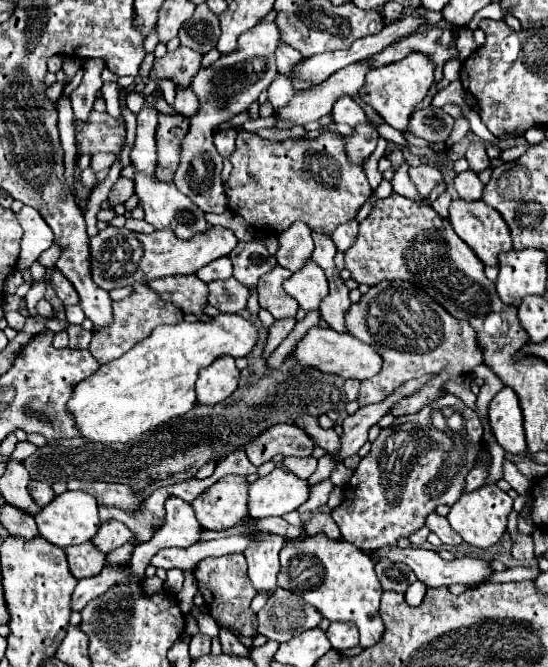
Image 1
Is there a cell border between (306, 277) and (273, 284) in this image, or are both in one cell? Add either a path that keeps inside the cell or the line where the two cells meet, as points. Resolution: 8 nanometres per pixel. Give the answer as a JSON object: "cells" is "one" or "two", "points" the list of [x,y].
{"cells":"two","points":[[292,273],[292,276],[285,280],[283,288],[298,302],[298,305],[300,307]]}

